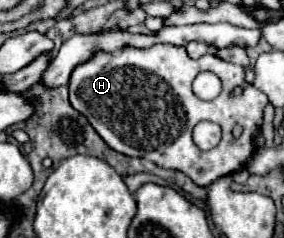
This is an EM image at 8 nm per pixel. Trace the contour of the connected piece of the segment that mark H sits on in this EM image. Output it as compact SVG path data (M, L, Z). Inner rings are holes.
M158 43L158 45L146 47L146 49L122 47L112 53L96 51L88 61L76 65L76 69L70 75L68 89L70 89L72 107L88 119L88 123L96 129L96 133L104 139L104 143L108 147L112 147L114 151L128 155L128 157L144 157L164 169L182 171L200 187L206 187L214 179L220 179L222 175L230 175L236 169L242 169L246 165L246 159L250 159L250 155L254 153L254 131L256 131L258 123L262 123L262 109L268 103L268 99L266 99L266 95L262 95L262 91L258 91L252 85L246 85L244 67L222 61L216 55L204 55L202 59L190 59L186 55L184 47L166 45L166 43ZM200 71L212 71L222 81L222 95L216 97L214 101L200 101L192 93L192 81ZM236 87L244 87L244 93L240 97L232 95L232 91ZM200 121L214 121L222 127L222 141L220 141L220 145L216 145L210 151L200 151L196 147L196 143L192 141L192 129ZM234 125L244 127L244 131L238 139L232 139Z

